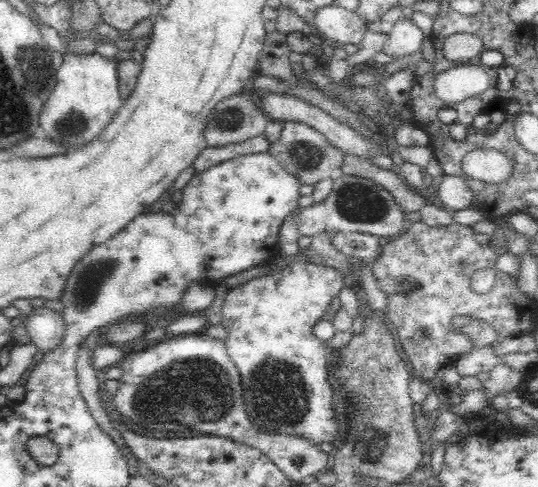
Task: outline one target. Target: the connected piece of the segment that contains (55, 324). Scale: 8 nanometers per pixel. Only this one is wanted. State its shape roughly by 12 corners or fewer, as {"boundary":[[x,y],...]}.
{"boundary":[[33,308],[21,323],[44,353],[63,335],[60,313]]}

